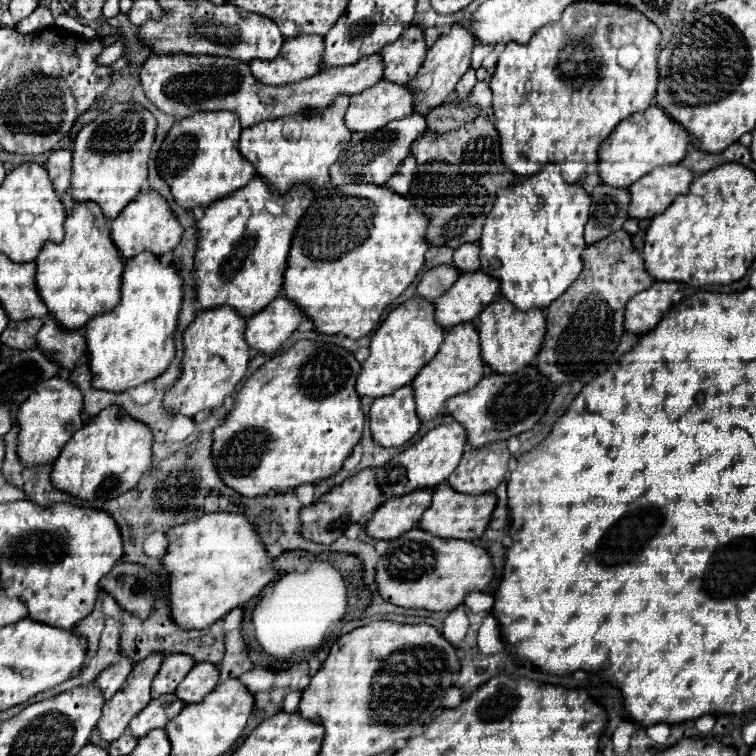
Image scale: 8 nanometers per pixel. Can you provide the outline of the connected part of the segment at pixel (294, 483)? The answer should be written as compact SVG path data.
M299 340L283 354L275 354L267 360L267 364L243 382L225 424L213 432L215 466L223 482L239 494L253 498L275 488L277 492L285 492L287 488L297 488L307 482L313 484L337 474L363 434L365 414L355 390L359 372L361 364L355 360L353 352L337 344L315 340Z

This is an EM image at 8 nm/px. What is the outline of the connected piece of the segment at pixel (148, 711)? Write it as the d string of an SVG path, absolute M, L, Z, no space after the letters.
M163 694L161 698L151 700L129 724L129 730L133 736L145 736L149 730L165 728L167 722L171 722L185 704L175 694Z

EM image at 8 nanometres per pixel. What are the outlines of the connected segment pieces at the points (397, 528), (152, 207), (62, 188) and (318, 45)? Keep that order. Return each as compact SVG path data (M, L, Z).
M421 488L405 496L387 498L367 524L367 532L379 540L393 540L403 532L419 526L425 508L431 504L433 490Z
M153 190L141 192L111 222L111 238L113 238L115 246L119 248L121 256L127 258L127 260L133 258L133 256L137 256L143 250L149 250L149 252L161 256L161 254L173 250L179 244L181 236L183 236L183 226L181 226L179 218L169 208L169 202L159 192L153 192Z
M67 148L55 150L45 162L45 168L49 170L49 178L55 190L59 194L69 194L71 190L71 150Z
M297 36L283 42L275 60L249 62L253 76L271 86L299 82L321 72L323 36Z

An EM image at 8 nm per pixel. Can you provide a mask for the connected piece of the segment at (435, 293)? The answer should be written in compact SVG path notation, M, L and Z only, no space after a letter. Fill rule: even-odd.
M441 264L437 268L431 268L423 274L423 280L417 286L417 292L435 302L439 296L443 296L443 292L447 292L447 288L451 288L451 284L459 278L461 270L455 268L453 264Z

